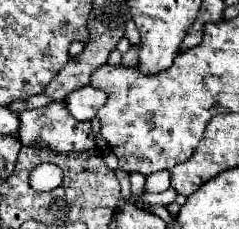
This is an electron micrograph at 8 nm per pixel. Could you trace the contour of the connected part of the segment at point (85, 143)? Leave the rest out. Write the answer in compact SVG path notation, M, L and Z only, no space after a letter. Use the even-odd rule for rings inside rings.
M52 102L46 108L28 110L20 114L20 132L18 138L22 146L34 146L34 148L48 148L54 154L66 154L66 152L84 152L94 148L94 134L90 122L76 122L72 114L68 114L68 108L64 102Z

